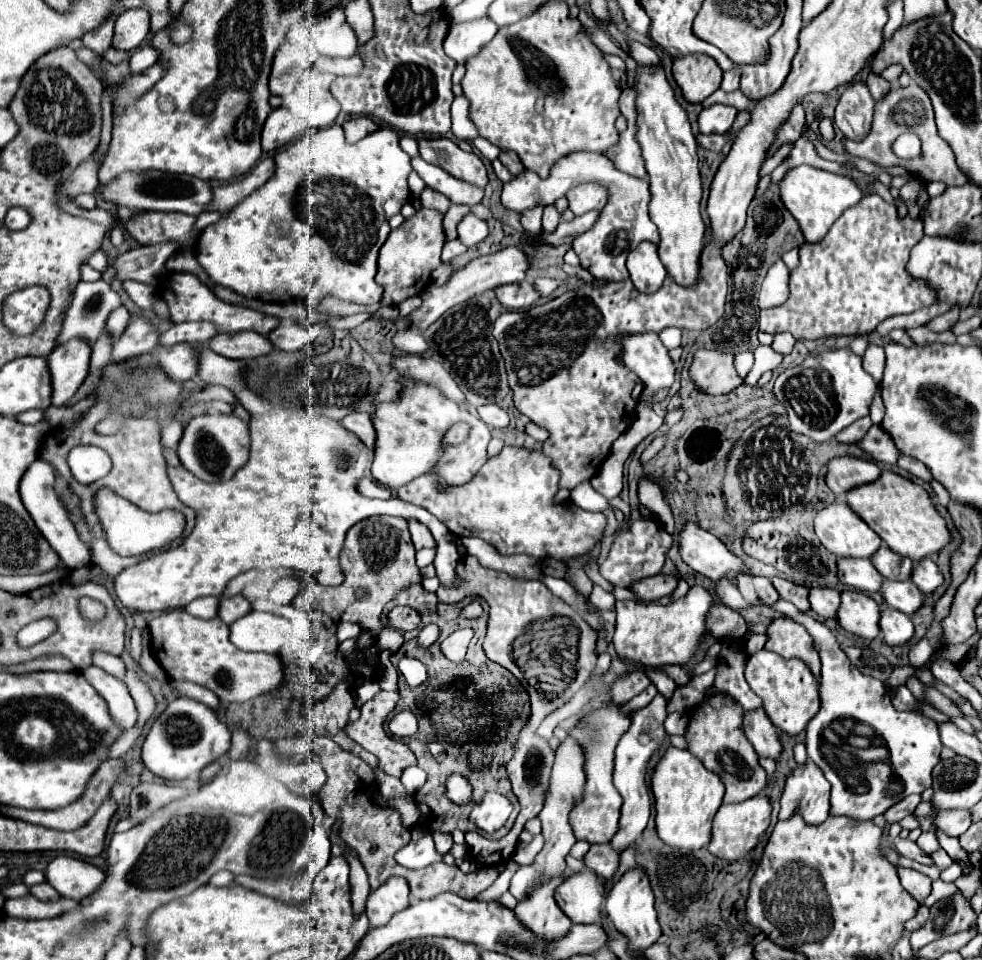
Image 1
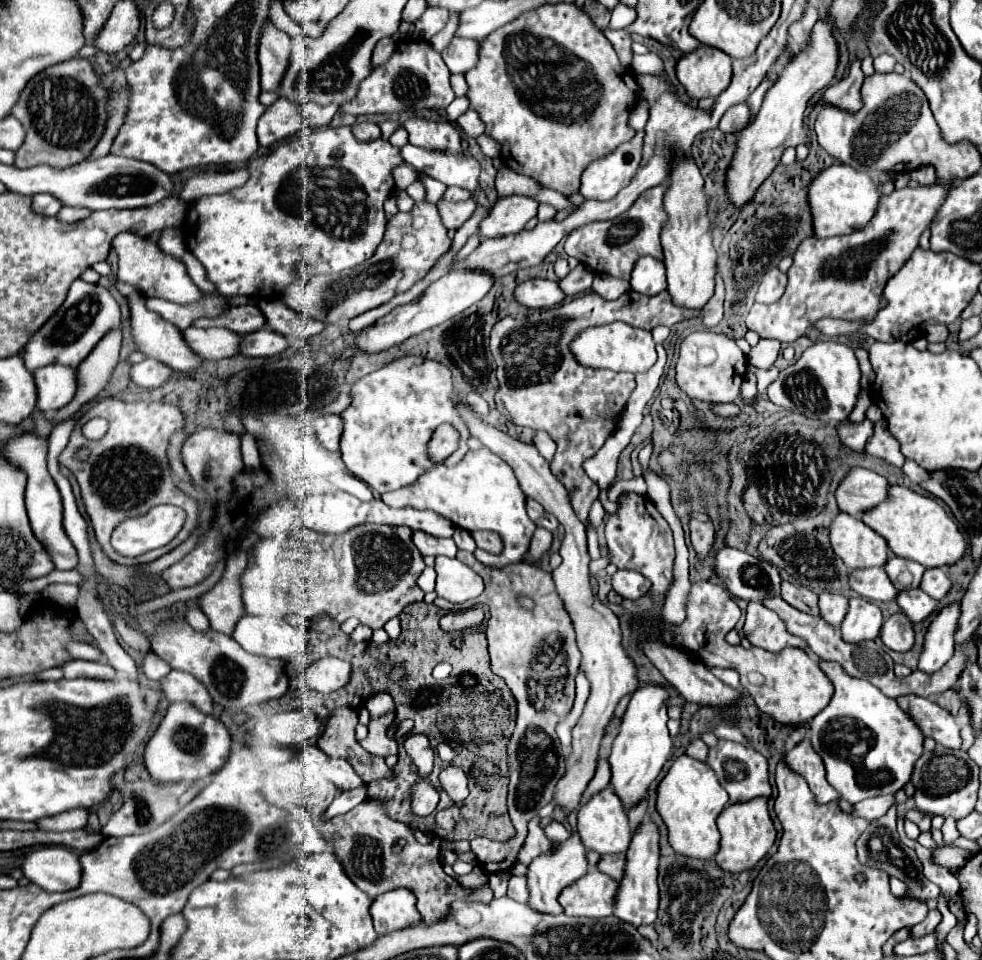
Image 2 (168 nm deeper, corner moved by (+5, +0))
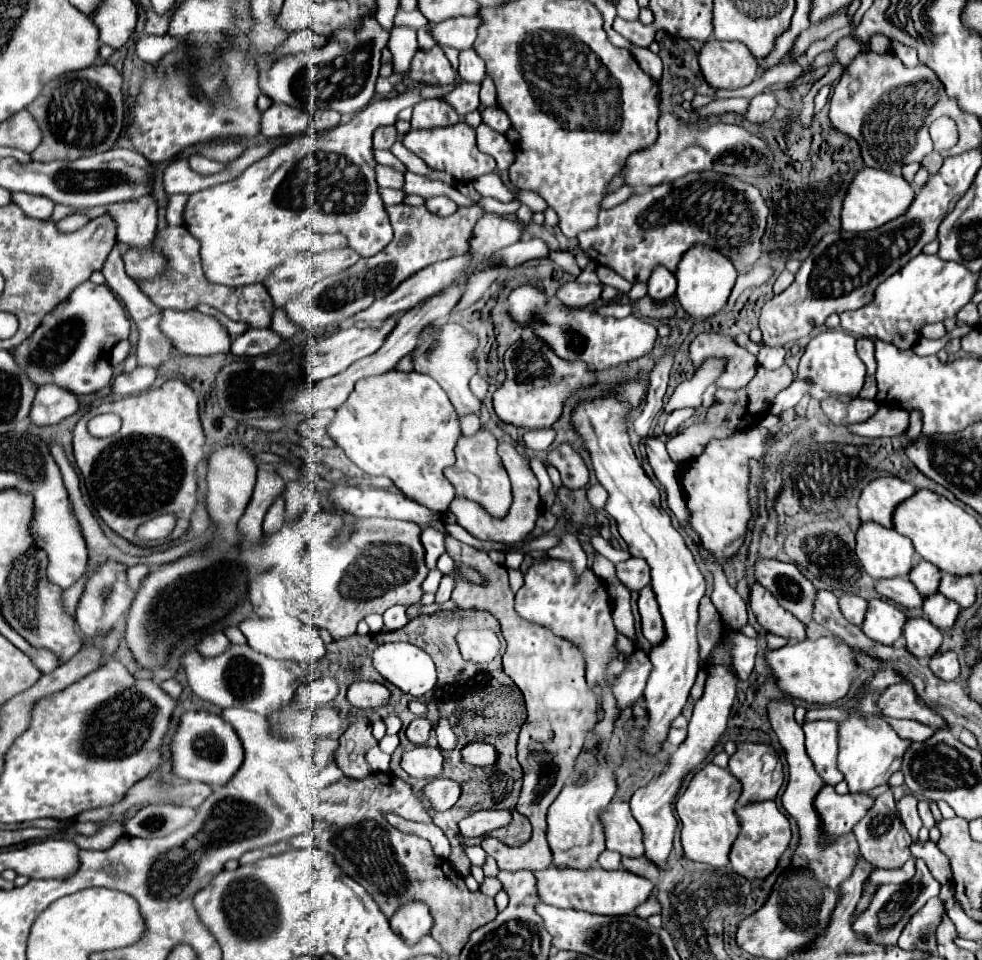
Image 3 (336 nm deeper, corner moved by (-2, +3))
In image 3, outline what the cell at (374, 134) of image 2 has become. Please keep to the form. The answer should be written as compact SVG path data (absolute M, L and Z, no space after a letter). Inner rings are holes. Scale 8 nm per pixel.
M381 126L375 130L373 134L373 148L381 148L381 150L389 150L397 140L397 130L395 126Z

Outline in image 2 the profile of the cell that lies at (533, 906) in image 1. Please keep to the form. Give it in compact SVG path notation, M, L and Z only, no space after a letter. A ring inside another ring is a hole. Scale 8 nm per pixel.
M572 833L572 837L560 843L560 847L554 853L540 855L528 865L528 873L526 873L526 885L530 891L528 905L538 913L562 915L564 911L562 911L562 905L558 903L558 895L564 887L578 881L582 875L586 875L586 847L582 845L578 833Z

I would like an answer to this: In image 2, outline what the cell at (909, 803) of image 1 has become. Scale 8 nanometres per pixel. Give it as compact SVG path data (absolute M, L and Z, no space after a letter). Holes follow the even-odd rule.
M878 795L878 797L864 799L864 801L856 803L854 815L864 817L864 819L868 819L868 821L874 821L874 819L880 819L882 815L886 815L886 811L888 811L892 805L896 805L894 795Z

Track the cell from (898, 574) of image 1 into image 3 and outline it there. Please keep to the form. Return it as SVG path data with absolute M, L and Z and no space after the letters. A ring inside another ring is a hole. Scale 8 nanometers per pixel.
M921 560L909 574L909 580L917 586L917 590L923 596L931 596L939 592L939 582L941 582L941 572L937 566L933 566L927 560Z

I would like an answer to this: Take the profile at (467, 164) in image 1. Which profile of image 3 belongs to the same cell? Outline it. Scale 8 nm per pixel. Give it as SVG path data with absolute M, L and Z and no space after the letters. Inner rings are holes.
M429 98L413 108L411 126L413 128L433 128L433 126L453 126L461 118L455 108L443 98Z

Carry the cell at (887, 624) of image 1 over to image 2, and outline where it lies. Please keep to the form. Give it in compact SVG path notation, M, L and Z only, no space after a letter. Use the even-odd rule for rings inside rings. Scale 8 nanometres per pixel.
M904 613L890 615L882 625L880 639L892 651L900 651L900 653L910 651L914 645L914 629L910 619Z

